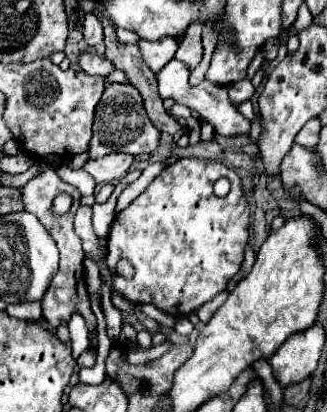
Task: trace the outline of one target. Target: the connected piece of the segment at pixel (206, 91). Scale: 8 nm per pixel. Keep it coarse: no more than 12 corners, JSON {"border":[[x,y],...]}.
{"border":[[183,62],[157,72],[163,100],[199,112],[217,134],[249,134],[227,88],[189,84]]}

